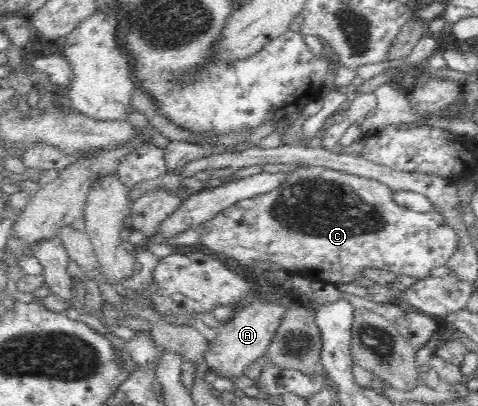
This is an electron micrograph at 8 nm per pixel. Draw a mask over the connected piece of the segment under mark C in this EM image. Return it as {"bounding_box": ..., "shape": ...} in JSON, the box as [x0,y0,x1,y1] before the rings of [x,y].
{"bounding_box":[200,166,460,282],"shape":[[[308,166],[287,174],[284,186],[260,196],[241,200],[203,223],[200,244],[215,252],[235,258],[245,268],[255,268],[257,262],[279,264],[287,272],[298,273],[306,280],[357,282],[365,268],[389,270],[397,276],[414,276],[417,280],[431,277],[431,270],[447,265],[460,245],[459,234],[437,211],[417,212],[393,201],[395,191],[384,183],[331,170],[325,166]]]}

